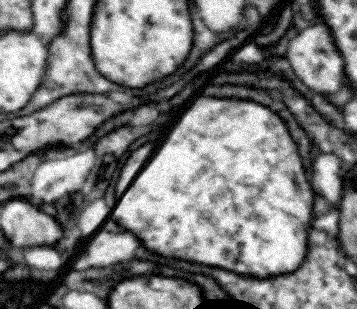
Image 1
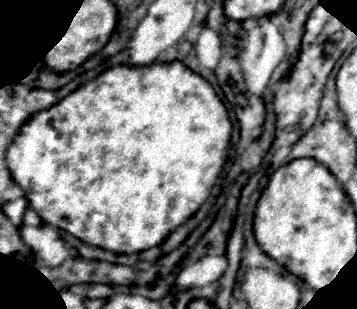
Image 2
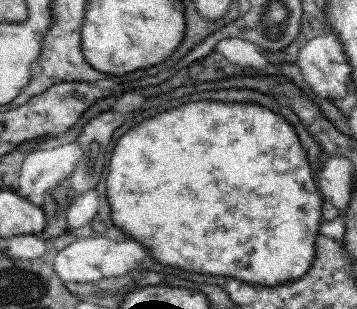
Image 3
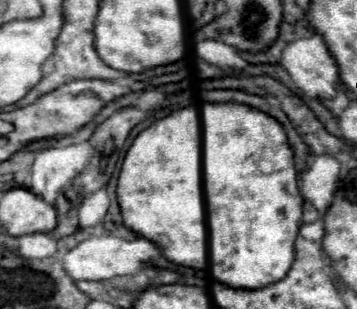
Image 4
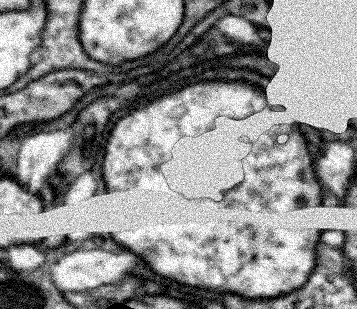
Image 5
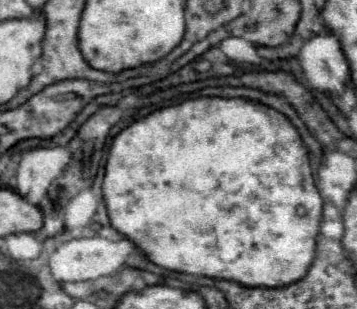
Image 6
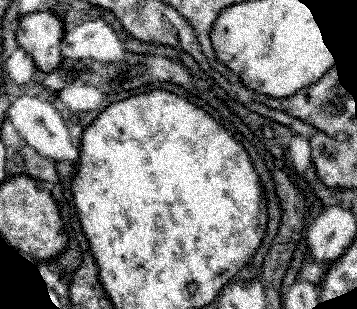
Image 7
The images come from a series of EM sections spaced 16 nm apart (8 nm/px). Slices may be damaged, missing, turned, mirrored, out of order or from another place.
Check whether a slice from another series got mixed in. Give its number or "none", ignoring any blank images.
none

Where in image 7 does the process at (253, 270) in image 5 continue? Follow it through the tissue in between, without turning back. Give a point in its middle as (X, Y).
(171, 208)

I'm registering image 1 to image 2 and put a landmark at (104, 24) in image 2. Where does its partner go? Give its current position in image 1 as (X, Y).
(128, 289)

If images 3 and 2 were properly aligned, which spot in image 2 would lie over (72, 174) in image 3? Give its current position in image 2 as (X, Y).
(241, 66)

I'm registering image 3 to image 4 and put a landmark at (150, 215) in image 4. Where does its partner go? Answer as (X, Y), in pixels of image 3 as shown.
(139, 216)

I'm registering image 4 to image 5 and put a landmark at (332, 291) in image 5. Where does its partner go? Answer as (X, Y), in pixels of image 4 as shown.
(310, 286)

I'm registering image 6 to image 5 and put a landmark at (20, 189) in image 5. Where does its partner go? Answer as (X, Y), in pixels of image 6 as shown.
(21, 200)

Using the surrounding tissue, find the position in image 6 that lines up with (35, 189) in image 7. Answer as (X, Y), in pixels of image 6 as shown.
(135, 295)

